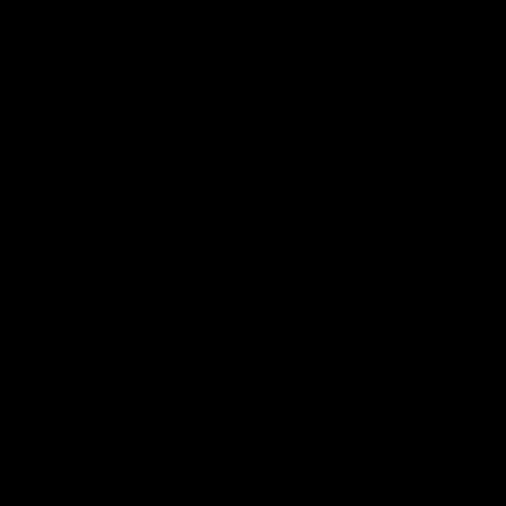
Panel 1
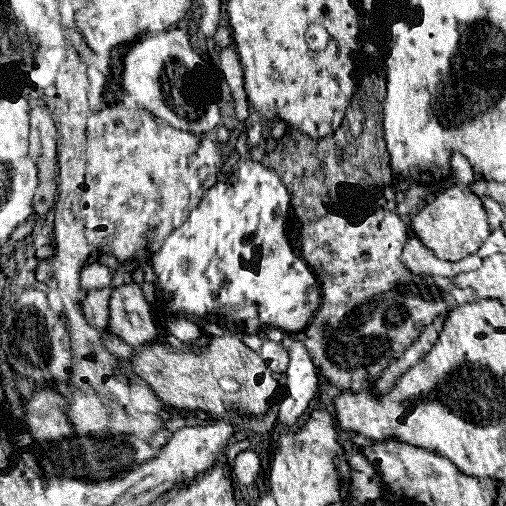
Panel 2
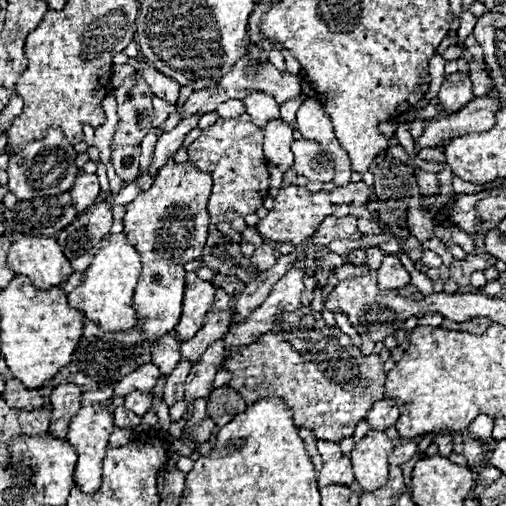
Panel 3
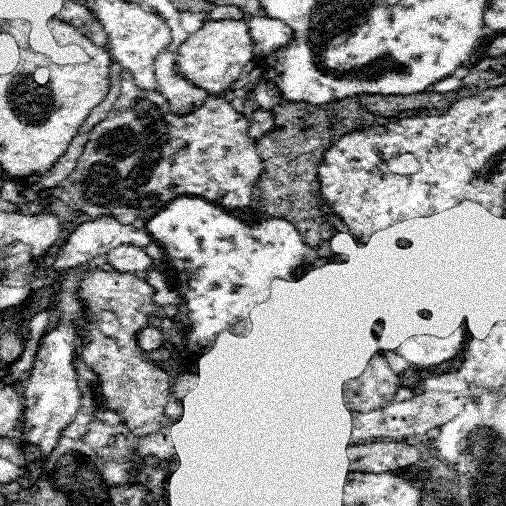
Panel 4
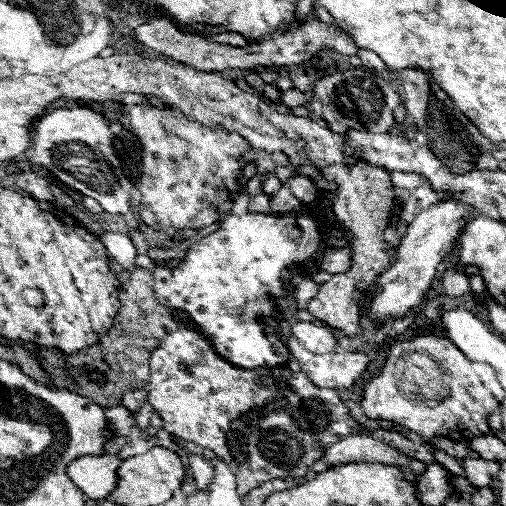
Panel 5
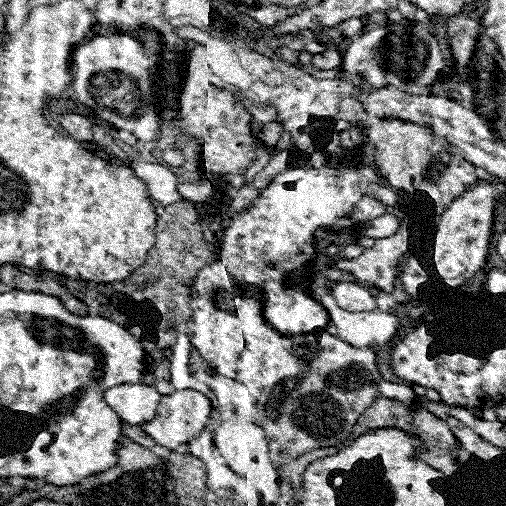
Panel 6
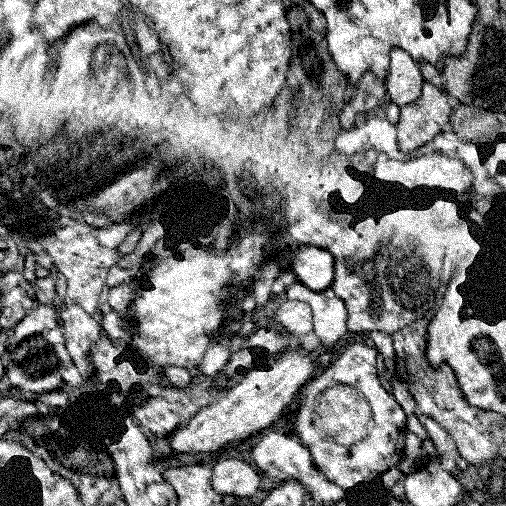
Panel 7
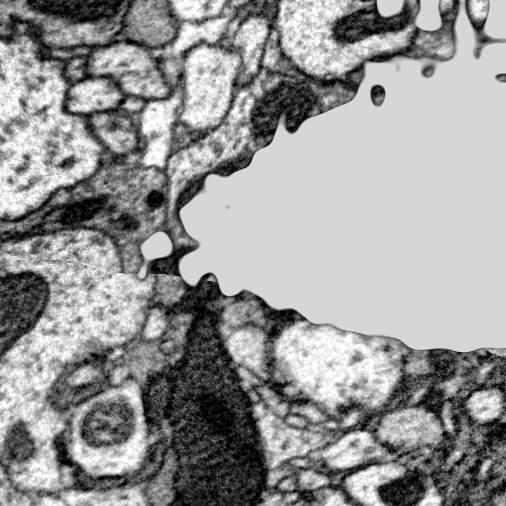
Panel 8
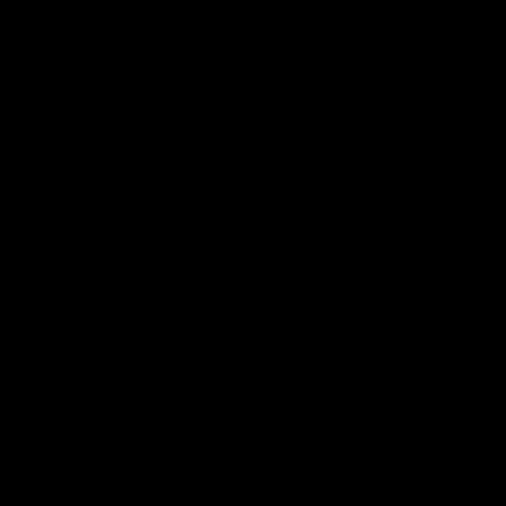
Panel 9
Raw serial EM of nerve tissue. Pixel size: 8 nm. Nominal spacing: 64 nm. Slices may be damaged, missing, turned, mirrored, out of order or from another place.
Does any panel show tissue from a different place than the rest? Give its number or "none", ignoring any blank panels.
3

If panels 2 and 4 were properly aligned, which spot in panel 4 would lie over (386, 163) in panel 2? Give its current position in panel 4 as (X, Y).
(287, 106)

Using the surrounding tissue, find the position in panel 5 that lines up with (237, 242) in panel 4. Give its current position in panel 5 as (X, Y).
(205, 306)

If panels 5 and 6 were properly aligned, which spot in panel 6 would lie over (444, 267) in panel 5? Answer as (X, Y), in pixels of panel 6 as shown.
(497, 239)

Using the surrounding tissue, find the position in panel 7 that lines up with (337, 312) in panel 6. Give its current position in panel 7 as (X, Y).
(314, 299)

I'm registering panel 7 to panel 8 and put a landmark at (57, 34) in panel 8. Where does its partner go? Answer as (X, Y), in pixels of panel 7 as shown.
(458, 53)

